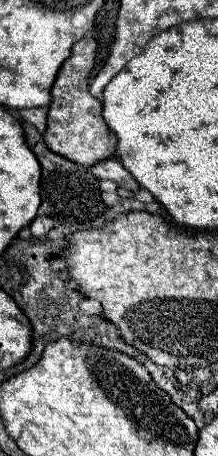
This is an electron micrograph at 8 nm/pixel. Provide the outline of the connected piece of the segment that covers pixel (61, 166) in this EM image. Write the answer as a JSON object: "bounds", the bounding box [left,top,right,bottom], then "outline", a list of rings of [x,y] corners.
{"bounds":[24,122,108,230],"outline":[[[24,122],[24,130],[26,130],[26,142],[42,166],[42,182],[40,182],[40,186],[42,186],[40,188],[42,190],[42,212],[46,216],[50,216],[52,220],[58,220],[60,224],[74,226],[74,230],[92,228],[90,224],[96,222],[96,218],[102,216],[108,208],[100,198],[98,180],[86,168],[48,150],[48,146],[42,140],[42,134],[38,134],[36,128],[32,128],[30,124]]]}

